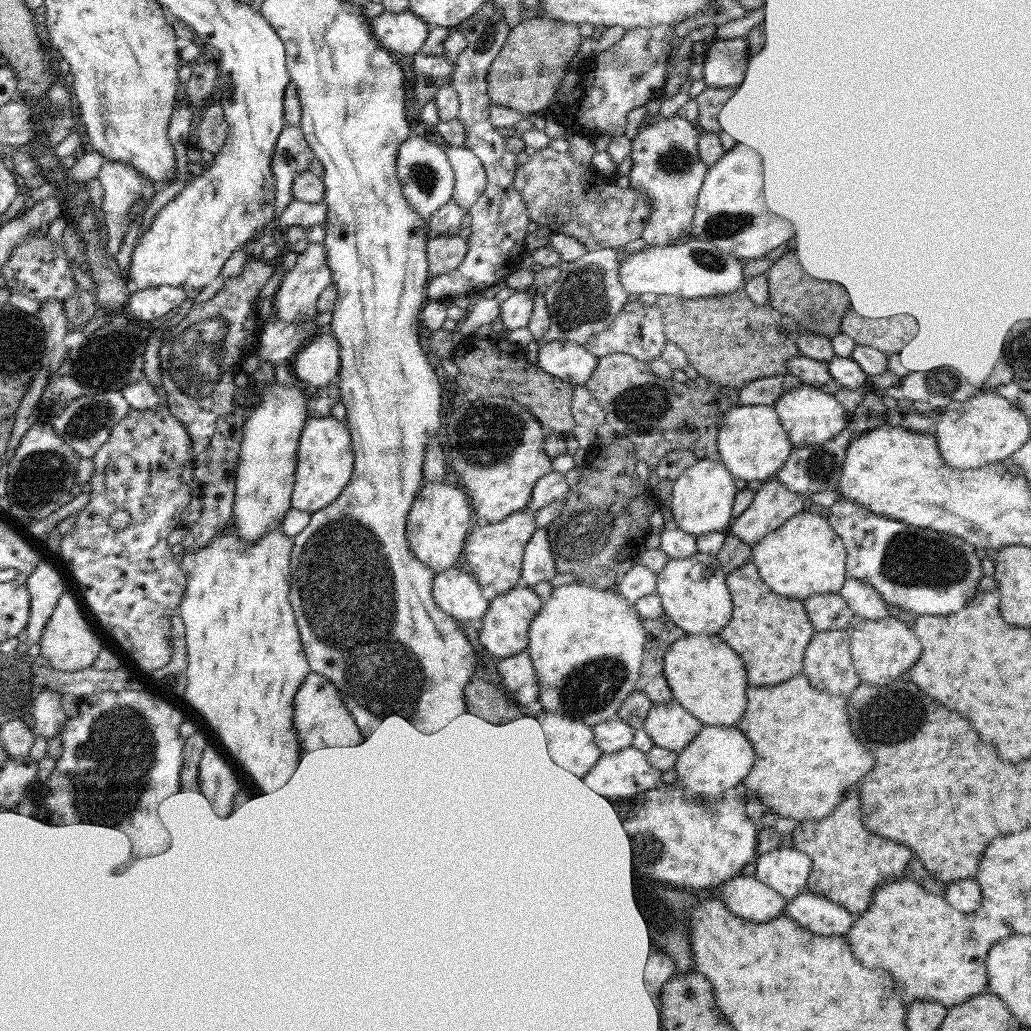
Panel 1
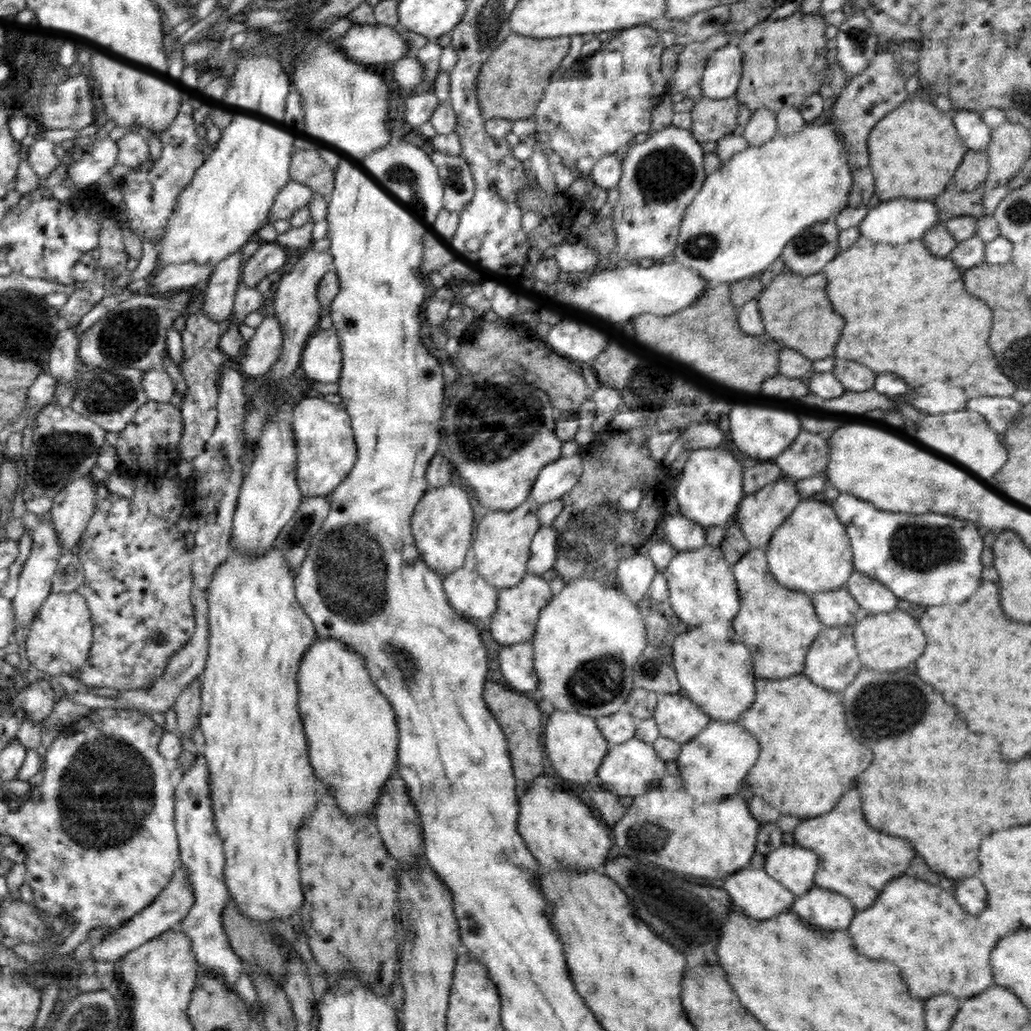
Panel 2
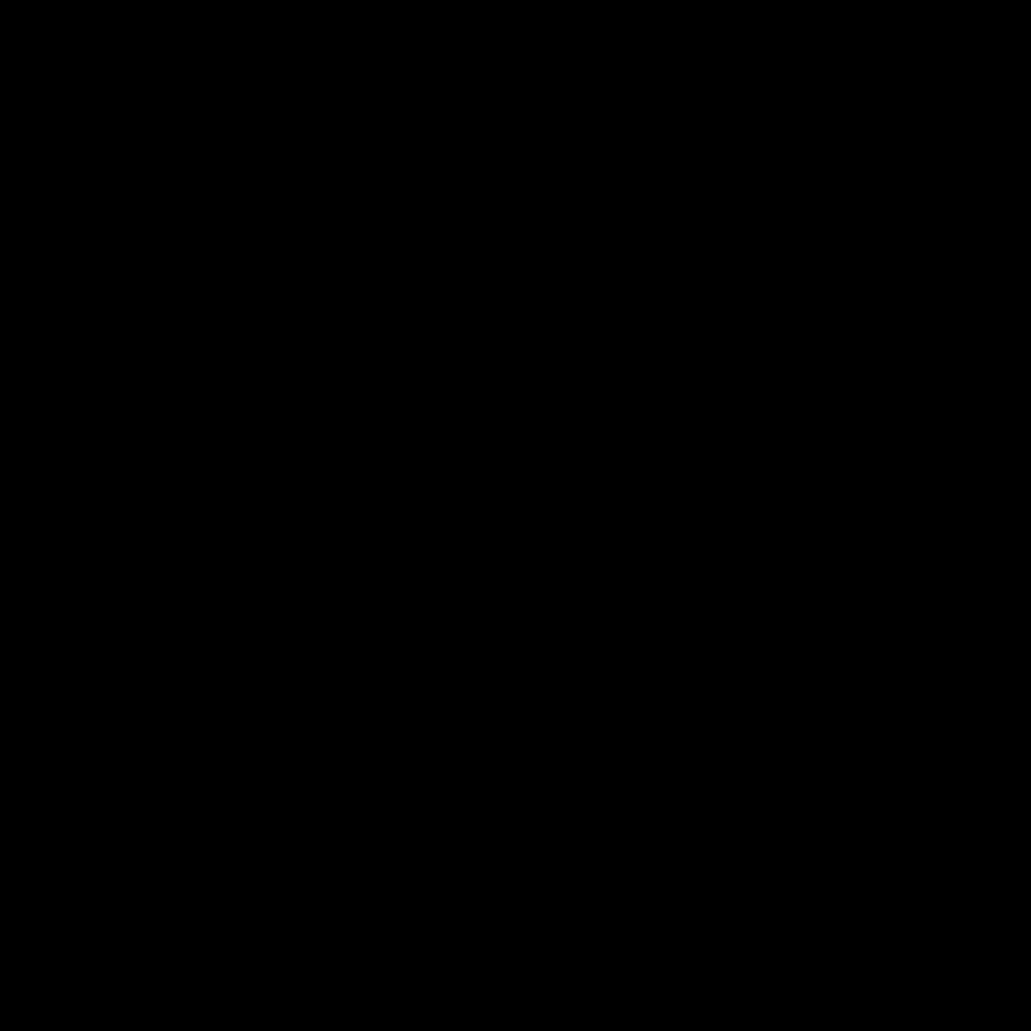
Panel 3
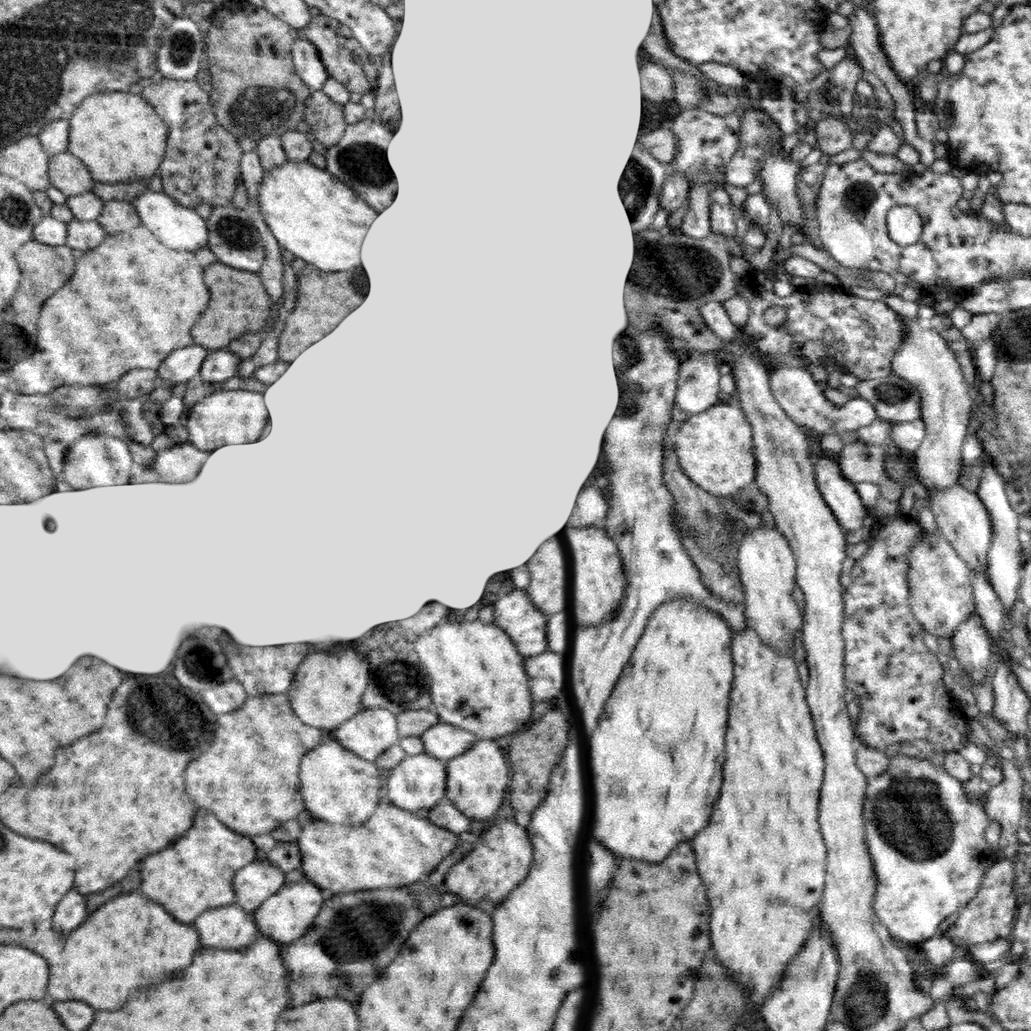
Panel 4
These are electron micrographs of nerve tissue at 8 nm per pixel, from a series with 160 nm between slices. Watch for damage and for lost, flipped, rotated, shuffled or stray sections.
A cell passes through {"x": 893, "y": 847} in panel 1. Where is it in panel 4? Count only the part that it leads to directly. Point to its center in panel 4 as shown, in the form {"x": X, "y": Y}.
{"x": 194, "y": 875}

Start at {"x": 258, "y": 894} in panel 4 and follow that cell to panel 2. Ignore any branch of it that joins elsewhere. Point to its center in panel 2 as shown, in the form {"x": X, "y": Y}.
{"x": 795, "y": 868}

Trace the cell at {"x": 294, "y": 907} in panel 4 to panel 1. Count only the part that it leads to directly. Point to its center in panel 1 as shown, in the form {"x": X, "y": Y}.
{"x": 747, "y": 897}

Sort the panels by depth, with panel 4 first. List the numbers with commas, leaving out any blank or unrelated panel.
4, 2, 1

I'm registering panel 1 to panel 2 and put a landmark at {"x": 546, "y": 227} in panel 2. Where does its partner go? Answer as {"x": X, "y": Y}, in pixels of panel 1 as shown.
{"x": 551, "y": 214}

